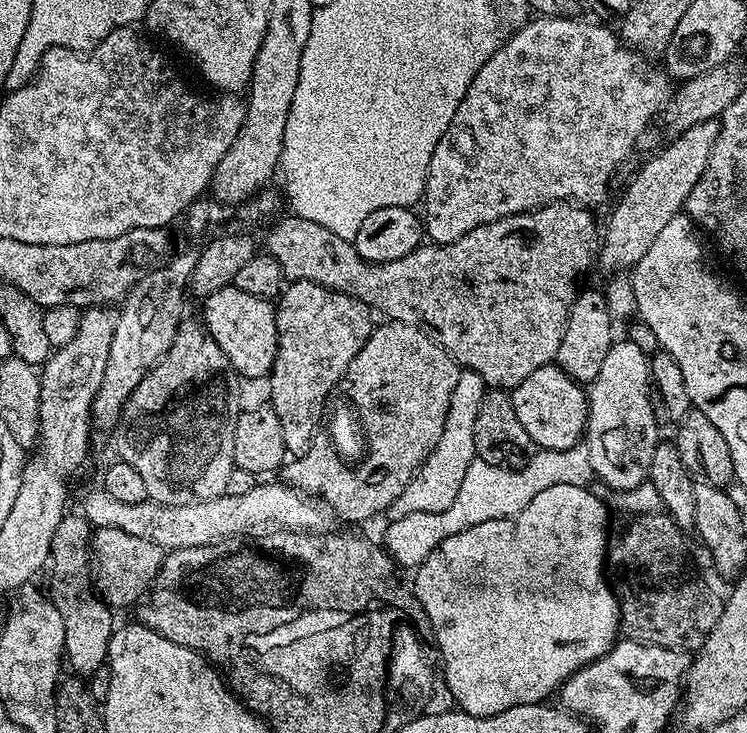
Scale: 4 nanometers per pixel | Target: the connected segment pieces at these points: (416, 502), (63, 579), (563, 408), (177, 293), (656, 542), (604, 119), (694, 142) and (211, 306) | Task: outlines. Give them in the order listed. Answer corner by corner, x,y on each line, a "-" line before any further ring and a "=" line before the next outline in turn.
467,370
461,371
458,383
454,386
454,394
450,394
450,410
446,410
442,438
438,438
438,446
434,446
426,462
422,462
414,478
410,478
406,490
394,498
386,513
388,520
406,518
406,514
438,514
442,510
450,510
470,462
476,459
474,422
478,419
478,406
482,406
485,391
482,377
=
65,514
62,522
58,522
58,530
54,530
54,542
52,543
52,555
50,557
50,569
52,577
48,580
47,595
52,604
62,616
62,630
66,630
64,639
64,658
69,668
75,675
81,678
90,678
99,668
105,667
108,659
108,647
110,638
114,631
112,624
113,609
109,608
100,599
94,583
94,561
92,559
92,534
93,525
88,523
88,519
82,514
=
555,363
542,366
511,389
514,414
526,429
537,449
570,450
585,439
588,427
588,397
585,389
563,372
=
177,251
166,266
148,272
124,297
114,342
110,342
110,358
106,358
106,374
102,374
102,386
98,386
98,394
92,403
91,421
97,429
115,429
124,403
130,394
134,394
134,386
138,386
138,382
142,382
148,371
164,357
166,350
170,350
170,342
174,342
174,334
180,329
185,315
184,292
186,296
196,257
195,251
=
655,510
649,516
640,516
637,520
632,520
624,528
624,533
620,536
620,541
613,543
606,553
606,564
612,572
616,575
616,584
614,580
614,591
617,600
620,602
620,632
623,633
627,639
634,642
642,642
650,646
662,646
666,650
674,650
675,652
683,652
685,654
699,653
700,649
704,647
706,638
710,634
710,630
714,630
714,626
720,621
720,613
722,611
721,597
716,597
698,577
692,573
692,568
688,565
688,544
684,541
685,533
679,528
676,523
672,521
671,516
665,514
663,511
=
541,16
529,19
528,23
515,29
508,41
474,74
474,82
470,82
470,90
466,90
466,98
458,106
458,114
454,114
454,122
446,126
446,134
434,146
434,158
430,158
428,177
424,183
422,197
422,223
427,239
433,244
449,244
462,234
474,230
483,224
501,220
507,216
516,216
519,212
532,212
546,204
557,202
575,202
581,206
600,204
608,196
608,187
616,176
616,171
627,162
636,148
636,143
644,136
651,120
659,117
668,97
674,91
673,81
663,67
649,62
639,51
633,50
621,41
615,31
603,28
600,24
591,24
588,20
580,20
571,16
=
719,119
707,120
698,126
690,126
680,136
671,137
668,145
661,150
657,156
652,156
636,172
636,177
628,184
628,189
621,196
616,204
616,209
612,212
612,217
608,220
608,225
602,228
602,243
598,248
598,264
604,268
609,268
609,273
616,274
621,270
631,270
635,268
642,254
654,246
654,238
658,238
658,233
670,222
670,218
681,215
686,201
690,198
690,190
698,186
698,178
706,170
706,162
710,162
710,150
714,150
714,138
718,138
720,129
=
229,286
203,297
202,304
202,323
214,338
214,342
222,348
222,354
230,358
230,366
234,366
236,375
245,381
256,380
259,376
260,379
267,377
272,371
278,346
276,309
273,301
254,298
254,294
246,294
246,290

